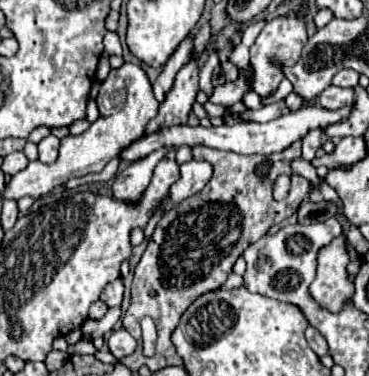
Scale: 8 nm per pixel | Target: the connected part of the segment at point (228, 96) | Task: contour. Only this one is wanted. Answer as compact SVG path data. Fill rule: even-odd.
M248 65L246 71L240 69L238 79L236 79L236 81L226 81L224 85L216 87L208 101L218 103L218 105L224 105L224 107L228 107L228 105L240 101L240 99L250 91L250 71L252 71L250 65Z

